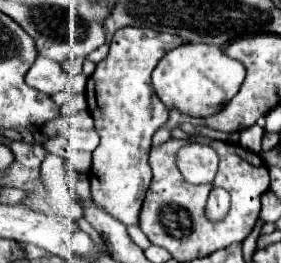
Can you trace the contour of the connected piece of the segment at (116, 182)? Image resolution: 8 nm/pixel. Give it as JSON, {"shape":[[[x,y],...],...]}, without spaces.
{"shape":[[[125,26],[115,32],[107,58],[97,64],[93,76],[87,80],[85,96],[93,106],[91,116],[101,136],[101,144],[93,152],[93,168],[89,174],[91,196],[125,226],[139,224],[141,204],[151,184],[151,168],[147,164],[151,138],[169,120],[167,106],[153,92],[151,72],[169,50],[181,44],[183,40],[177,34]]]}

